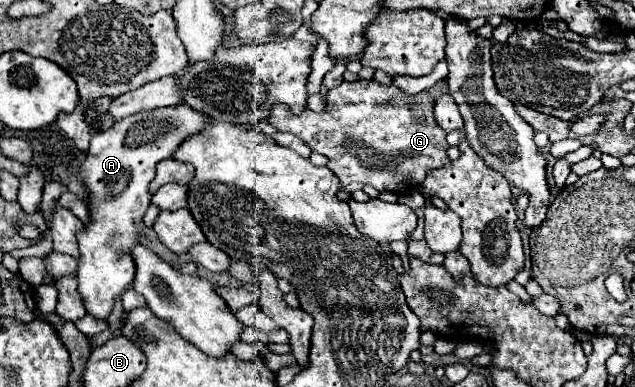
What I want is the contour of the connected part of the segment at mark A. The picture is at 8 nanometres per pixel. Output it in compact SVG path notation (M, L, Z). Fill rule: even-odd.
M189 105L153 109L113 123L111 129L91 139L87 159L81 165L79 179L91 191L91 221L79 233L79 295L89 315L107 321L115 299L135 277L131 247L137 241L141 219L151 203L149 183L155 177L155 165L175 153L175 149L193 133L199 133L209 117Z

